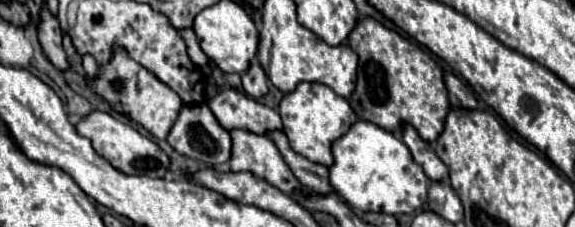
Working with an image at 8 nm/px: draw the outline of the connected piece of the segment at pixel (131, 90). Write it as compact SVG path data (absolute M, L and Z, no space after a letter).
M115 48L113 60L97 74L97 78L93 80L93 90L111 106L121 106L135 122L139 122L143 128L147 128L153 136L161 140L167 138L167 132L171 132L171 124L175 124L183 108L183 102L171 88L159 82L147 68L135 64L121 48Z

